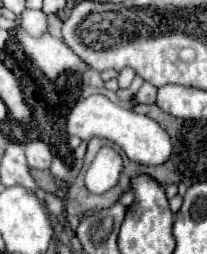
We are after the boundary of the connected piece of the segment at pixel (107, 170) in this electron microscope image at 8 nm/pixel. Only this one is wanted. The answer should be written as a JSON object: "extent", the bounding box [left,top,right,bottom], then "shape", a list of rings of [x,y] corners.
{"extent":[85,146,123,194],"shape":[[[103,146],[85,174],[85,186],[93,194],[105,194],[119,182],[121,172],[123,172],[121,154],[111,146]]]}

